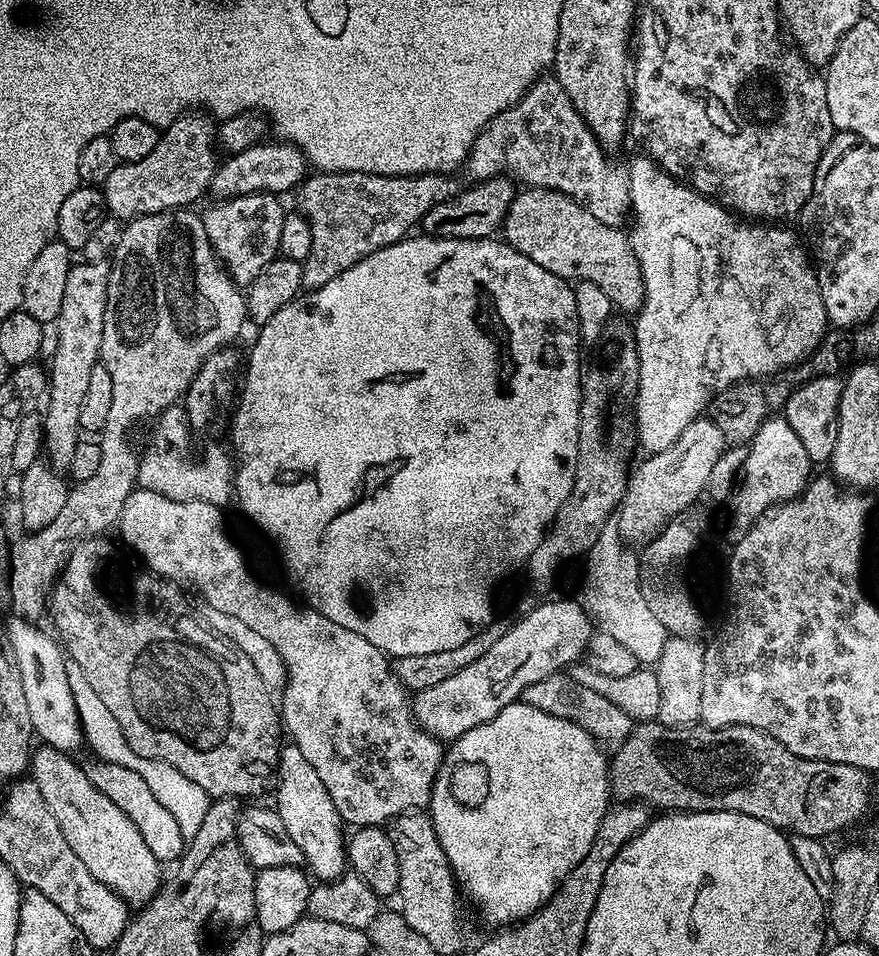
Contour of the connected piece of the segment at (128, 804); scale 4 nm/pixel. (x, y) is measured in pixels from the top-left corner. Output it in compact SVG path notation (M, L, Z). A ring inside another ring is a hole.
M93 760L94 762L85 765L85 772L90 782L102 794L106 794L108 798L119 809L130 817L139 832L146 841L146 846L149 846L150 852L160 860L162 864L168 864L179 861L186 847L186 838L178 827L178 822L174 819L174 814L162 806L151 793L150 786L140 774L130 770L128 767L119 766L118 763L106 763L101 760Z

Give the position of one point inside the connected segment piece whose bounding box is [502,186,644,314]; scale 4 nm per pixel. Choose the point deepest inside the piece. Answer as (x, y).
(561, 235)

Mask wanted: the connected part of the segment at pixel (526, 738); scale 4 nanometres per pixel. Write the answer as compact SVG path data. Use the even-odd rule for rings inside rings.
M523 702L506 706L490 722L482 726L474 726L474 730L466 730L466 734L462 734L447 745L444 760L440 763L432 787L430 815L434 822L434 830L438 834L438 842L446 854L449 866L452 867L463 891L465 888L469 898L480 907L486 923L496 924L492 926L515 926L520 921L527 920L555 894L560 883L570 874L570 870L574 870L574 866L578 866L578 862L586 858L594 842L594 834L598 834L598 826L610 807L609 767L610 760L605 749L597 744L590 734L586 734L582 726L574 726L574 722L554 718L554 714L542 714L542 710L534 710L534 706Z

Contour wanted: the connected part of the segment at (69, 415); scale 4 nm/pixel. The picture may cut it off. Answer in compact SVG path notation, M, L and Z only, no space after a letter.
M73 263L70 278L66 278L66 290L62 297L62 310L54 321L56 328L56 349L52 352L52 365L47 365L48 387L46 389L46 404L48 409L42 412L42 452L47 463L56 470L67 470L70 458L74 454L74 446L82 439L80 415L82 414L82 398L86 398L86 382L90 382L90 370L100 359L102 346L102 322L106 314L108 301L108 273L107 263Z

